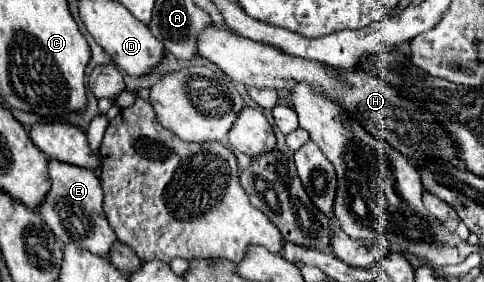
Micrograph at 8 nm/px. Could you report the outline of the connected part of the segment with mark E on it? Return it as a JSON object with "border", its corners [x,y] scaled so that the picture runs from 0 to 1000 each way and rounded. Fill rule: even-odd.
{"border":[[[101,571],[101,635],[110,656],[93,720],[81,734],[81,755],[97,784],[105,819],[130,862],[159,862],[205,911],[225,911],[225,890],[242,862],[242,833],[225,805],[225,784],[217,770],[213,670],[196,613],[167,592],[143,592],[138,578]]]}

